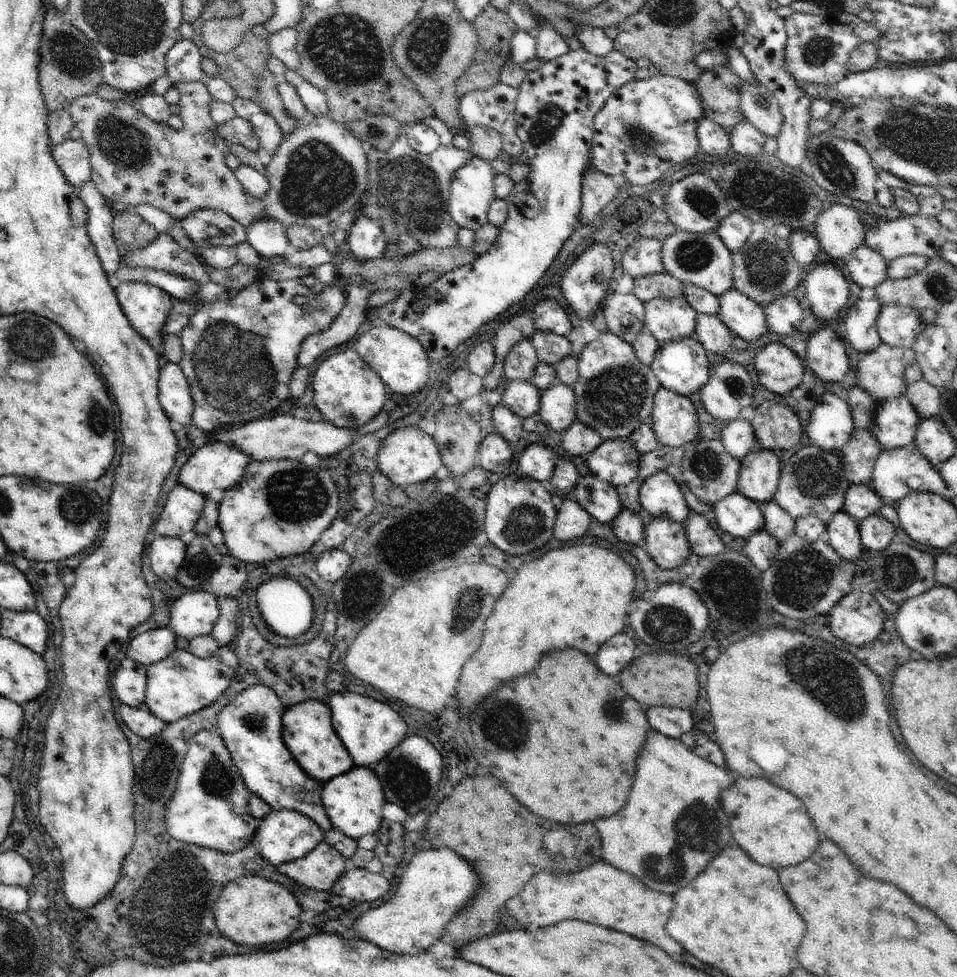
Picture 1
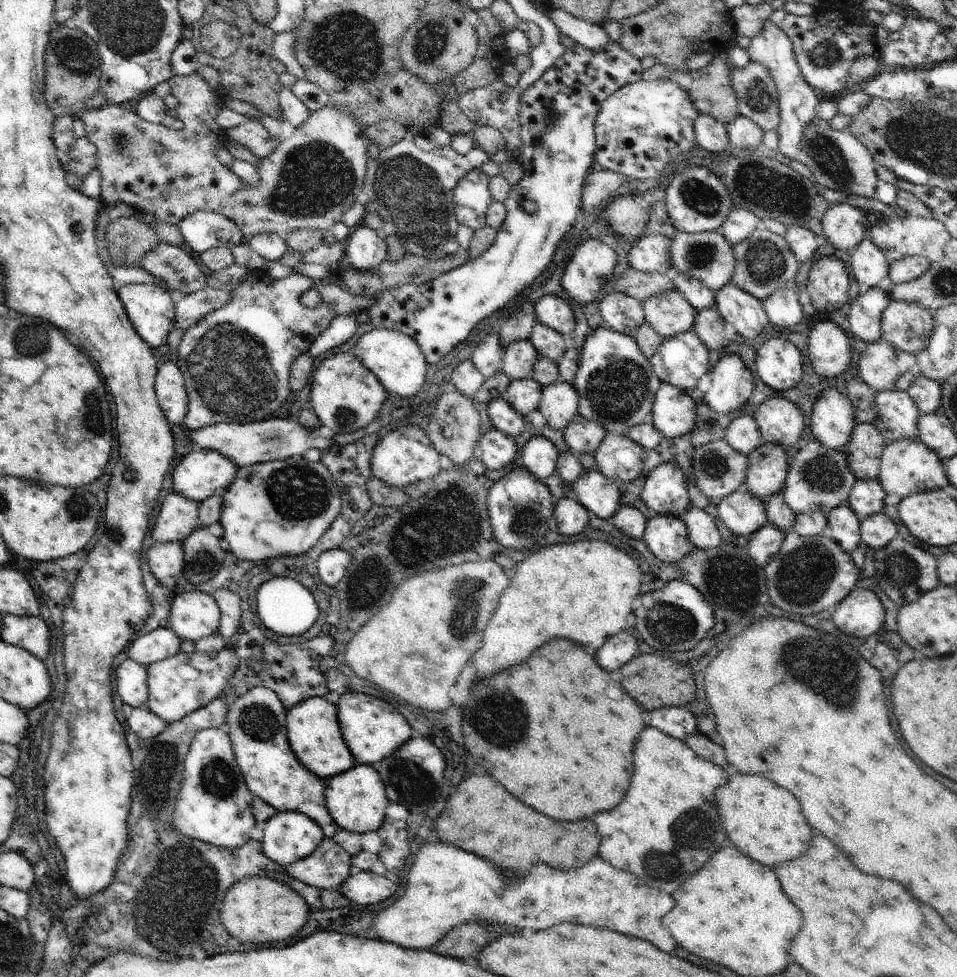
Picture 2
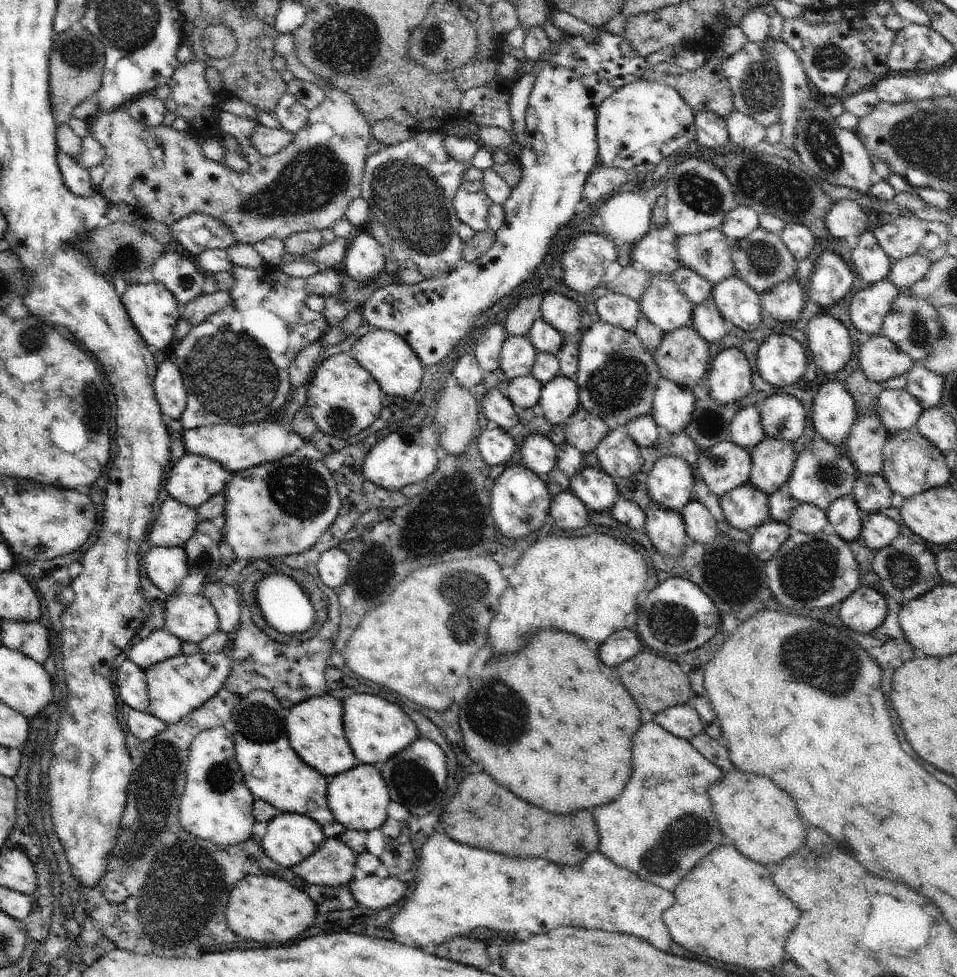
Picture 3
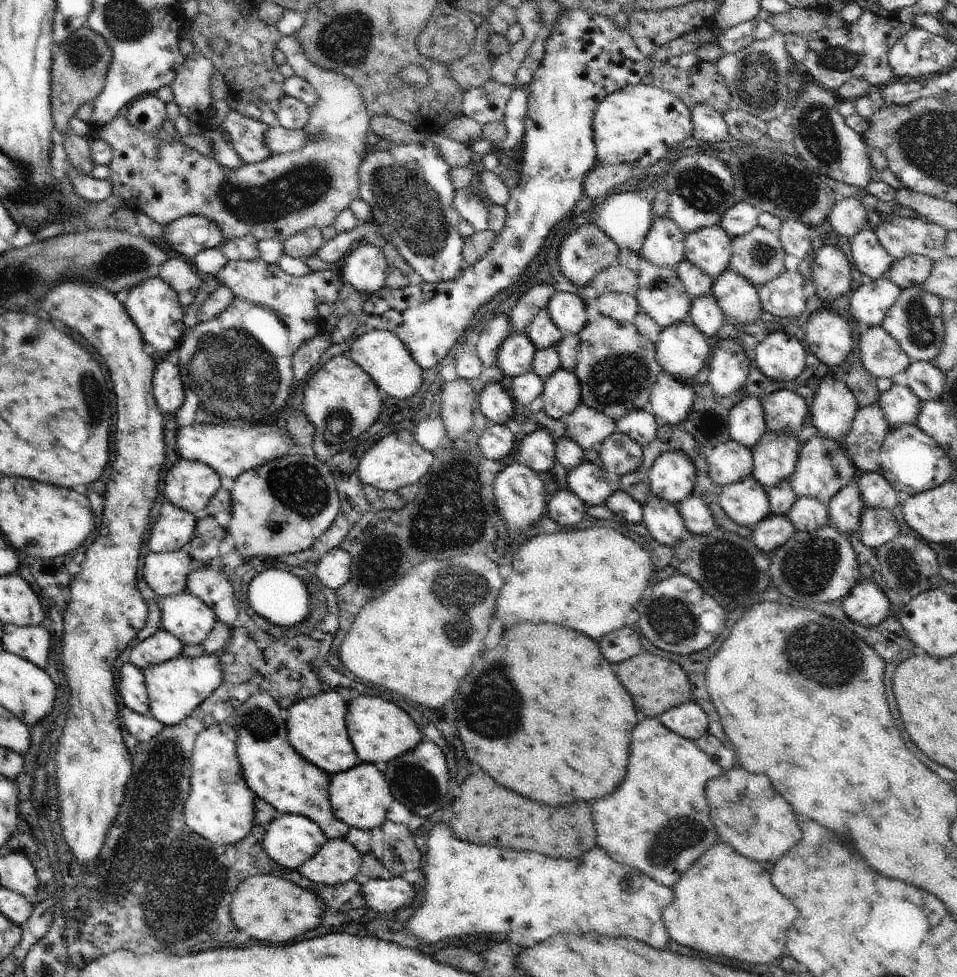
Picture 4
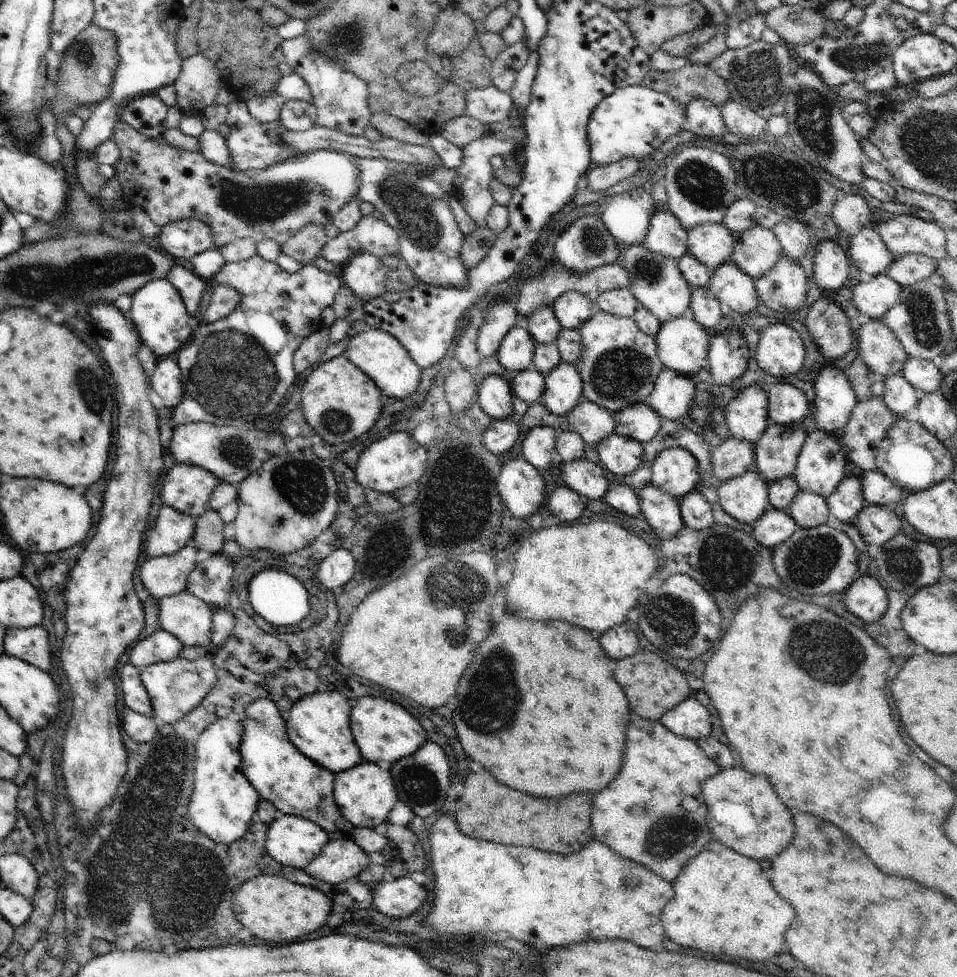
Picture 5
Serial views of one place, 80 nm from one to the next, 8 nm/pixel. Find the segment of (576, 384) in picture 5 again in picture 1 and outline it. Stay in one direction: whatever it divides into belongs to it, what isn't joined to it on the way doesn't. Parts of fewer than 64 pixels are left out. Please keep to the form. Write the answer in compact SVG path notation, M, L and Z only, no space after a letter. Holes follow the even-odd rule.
M557 382L544 390L539 414L548 428L565 431L577 418L577 402L573 387Z

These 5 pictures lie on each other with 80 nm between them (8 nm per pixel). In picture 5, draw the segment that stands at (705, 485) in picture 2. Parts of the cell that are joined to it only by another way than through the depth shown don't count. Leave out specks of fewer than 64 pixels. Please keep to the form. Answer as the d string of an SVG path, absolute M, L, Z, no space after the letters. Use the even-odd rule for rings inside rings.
M736 437L727 438L713 450L713 473L721 482L742 476L748 470L757 470L755 443Z

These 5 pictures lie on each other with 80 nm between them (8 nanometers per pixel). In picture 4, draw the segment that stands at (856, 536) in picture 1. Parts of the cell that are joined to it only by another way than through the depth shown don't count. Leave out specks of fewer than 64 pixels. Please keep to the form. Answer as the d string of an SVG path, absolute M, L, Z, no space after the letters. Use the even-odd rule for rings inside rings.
M856 479L832 496L827 507L829 518L839 532L845 534L858 529L865 504Z

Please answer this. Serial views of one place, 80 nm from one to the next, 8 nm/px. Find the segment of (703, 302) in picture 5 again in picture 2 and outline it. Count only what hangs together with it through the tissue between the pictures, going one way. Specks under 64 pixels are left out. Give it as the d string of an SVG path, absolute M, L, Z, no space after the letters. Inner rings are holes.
M714 306L697 312L692 329L709 350L720 350L730 343L724 321Z

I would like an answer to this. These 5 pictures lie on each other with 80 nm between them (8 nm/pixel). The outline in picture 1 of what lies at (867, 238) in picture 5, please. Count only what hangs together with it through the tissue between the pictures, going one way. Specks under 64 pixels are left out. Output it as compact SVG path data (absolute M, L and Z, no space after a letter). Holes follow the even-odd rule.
M862 243L846 260L850 280L861 288L876 288L887 279L887 260Z

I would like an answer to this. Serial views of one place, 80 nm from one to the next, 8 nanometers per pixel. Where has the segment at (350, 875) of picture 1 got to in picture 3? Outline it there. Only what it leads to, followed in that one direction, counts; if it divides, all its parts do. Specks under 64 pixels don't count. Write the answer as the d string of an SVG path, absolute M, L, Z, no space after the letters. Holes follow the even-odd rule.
M367 875L362 880L353 878L348 886L353 897L372 910L384 910L392 904L402 903L411 888L397 877L381 878L376 875Z

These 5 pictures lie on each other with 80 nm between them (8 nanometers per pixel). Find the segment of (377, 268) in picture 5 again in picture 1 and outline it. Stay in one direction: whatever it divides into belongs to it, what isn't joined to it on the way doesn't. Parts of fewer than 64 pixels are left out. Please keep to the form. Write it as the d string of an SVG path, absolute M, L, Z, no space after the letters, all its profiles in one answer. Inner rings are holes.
M364 213L358 214L348 231L345 251L356 261L380 259L387 250L388 240L380 221L370 220Z

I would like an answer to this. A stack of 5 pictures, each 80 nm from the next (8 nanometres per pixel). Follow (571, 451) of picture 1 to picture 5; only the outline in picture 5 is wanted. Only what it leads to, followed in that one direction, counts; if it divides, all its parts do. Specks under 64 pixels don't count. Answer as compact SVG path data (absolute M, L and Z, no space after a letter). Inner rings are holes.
M582 399L569 412L569 430L577 432L586 444L599 444L615 432L615 420L604 407Z

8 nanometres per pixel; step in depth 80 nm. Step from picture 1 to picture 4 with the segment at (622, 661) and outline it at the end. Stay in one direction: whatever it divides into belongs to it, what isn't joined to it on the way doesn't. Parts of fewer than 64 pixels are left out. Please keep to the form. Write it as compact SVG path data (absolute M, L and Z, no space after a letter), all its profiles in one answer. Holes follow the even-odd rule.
M628 625L610 632L600 642L600 650L602 650L604 658L610 660L610 662L621 663L626 659L639 655L643 651L642 648L639 634Z

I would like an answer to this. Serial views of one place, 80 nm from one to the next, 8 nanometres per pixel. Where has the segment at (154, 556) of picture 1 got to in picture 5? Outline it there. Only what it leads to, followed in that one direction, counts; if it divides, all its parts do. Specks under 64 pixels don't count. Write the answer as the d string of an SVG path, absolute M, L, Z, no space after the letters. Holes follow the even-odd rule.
M193 543L171 555L148 557L140 568L142 584L156 600L180 594L187 589L188 575L196 568L198 557Z

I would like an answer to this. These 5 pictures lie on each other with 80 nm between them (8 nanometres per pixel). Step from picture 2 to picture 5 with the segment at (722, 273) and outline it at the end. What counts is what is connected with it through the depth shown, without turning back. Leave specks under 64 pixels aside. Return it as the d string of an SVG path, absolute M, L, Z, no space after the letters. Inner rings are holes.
M723 222L697 224L687 233L687 252L694 255L711 272L729 260L736 240Z

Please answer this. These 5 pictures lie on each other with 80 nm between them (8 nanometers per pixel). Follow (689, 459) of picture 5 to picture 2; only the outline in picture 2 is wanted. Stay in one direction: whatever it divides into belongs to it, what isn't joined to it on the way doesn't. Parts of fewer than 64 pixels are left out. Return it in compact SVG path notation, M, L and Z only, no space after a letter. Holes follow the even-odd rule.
M672 462L662 463L646 477L641 495L657 514L681 518L692 505L688 483L682 468Z

